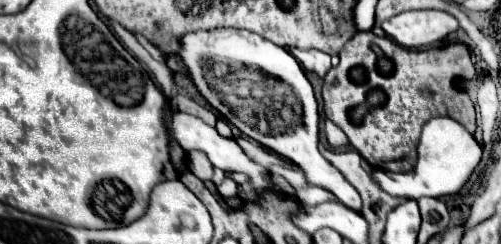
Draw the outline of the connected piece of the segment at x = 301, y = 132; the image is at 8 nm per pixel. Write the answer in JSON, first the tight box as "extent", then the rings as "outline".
{"extent":[179,28,361,212],"outline":[[[235,28],[185,34],[181,44],[183,50],[179,56],[189,68],[195,86],[225,120],[265,148],[295,162],[311,184],[333,192],[347,208],[355,212],[361,210],[357,190],[341,178],[317,148],[319,112],[313,86],[299,62],[285,48],[261,38],[259,34]]]}

